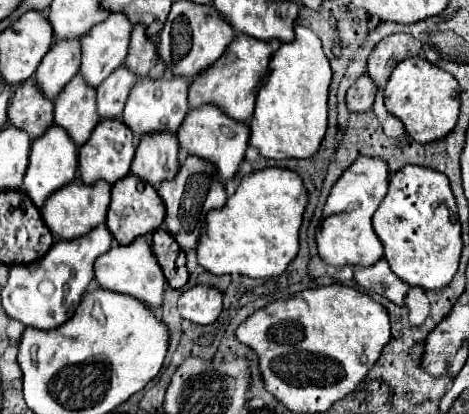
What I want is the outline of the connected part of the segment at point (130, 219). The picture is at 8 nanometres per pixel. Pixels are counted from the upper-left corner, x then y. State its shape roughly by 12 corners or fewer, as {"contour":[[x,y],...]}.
{"contour":[[128,175],[112,187],[106,227],[118,245],[160,229],[156,189]]}

